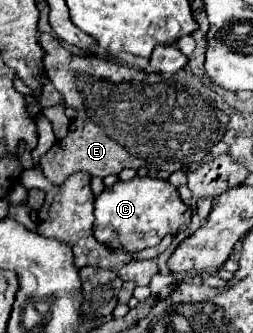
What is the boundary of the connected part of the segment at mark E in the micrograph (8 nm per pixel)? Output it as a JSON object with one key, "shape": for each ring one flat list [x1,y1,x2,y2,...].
{"shape":[[41,32,39,44,47,52,45,70,49,74,49,80,63,96,67,108,73,108,77,112,77,116,73,118,73,130,57,144,59,150,51,150,53,156,41,156,39,160,43,176,55,186,61,186,75,172,87,172,91,178,105,178,109,174,121,172,123,168,145,166,157,166,159,170,177,172,183,166,203,162,211,146,215,146,225,134,225,124,229,122,225,112,221,112,211,100,207,100,193,88,187,88,175,80,165,80,161,74,155,72,137,72,103,58,71,54,61,46,57,38,47,32]]}

